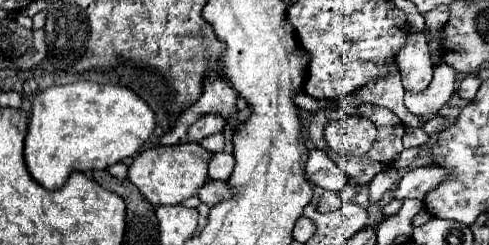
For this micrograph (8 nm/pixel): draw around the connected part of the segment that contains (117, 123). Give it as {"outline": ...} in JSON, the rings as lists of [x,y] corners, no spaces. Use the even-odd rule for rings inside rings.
{"outline":[[[76,81],[52,85],[40,91],[32,103],[32,117],[24,143],[24,159],[30,175],[48,189],[58,189],[70,171],[108,169],[132,157],[148,141],[156,125],[150,105],[132,89]]]}

